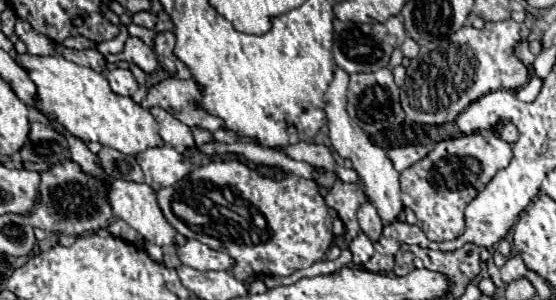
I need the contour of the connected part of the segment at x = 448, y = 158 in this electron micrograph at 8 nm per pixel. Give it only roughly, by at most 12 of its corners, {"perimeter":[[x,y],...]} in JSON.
{"perimeter":[[494,132],[442,140],[400,174],[428,240],[464,234],[464,208],[512,146]]}

